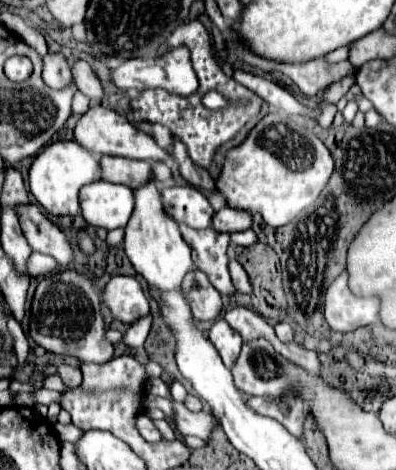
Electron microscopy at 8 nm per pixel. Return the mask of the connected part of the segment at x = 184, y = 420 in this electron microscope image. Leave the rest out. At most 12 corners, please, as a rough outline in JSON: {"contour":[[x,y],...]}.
{"contour":[[181,404],[175,428],[207,440],[219,426],[211,412],[193,414]]}

